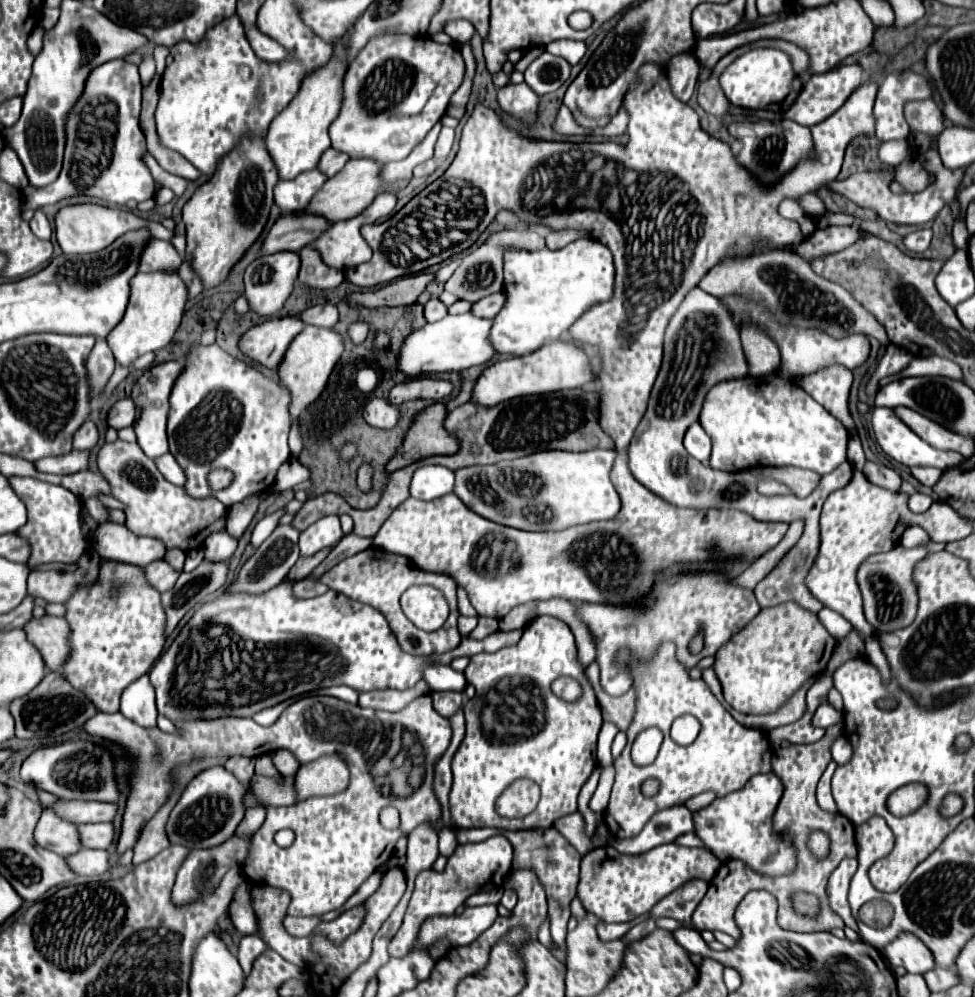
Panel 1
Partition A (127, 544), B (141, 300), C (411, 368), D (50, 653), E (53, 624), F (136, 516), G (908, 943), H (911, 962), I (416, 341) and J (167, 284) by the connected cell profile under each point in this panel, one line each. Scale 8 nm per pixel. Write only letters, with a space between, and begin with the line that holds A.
A
B J
C I
D E
F
G H

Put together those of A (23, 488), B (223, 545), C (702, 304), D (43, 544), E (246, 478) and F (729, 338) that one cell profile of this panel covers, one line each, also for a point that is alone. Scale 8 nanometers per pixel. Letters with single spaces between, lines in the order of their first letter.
A D
B
C F
E

